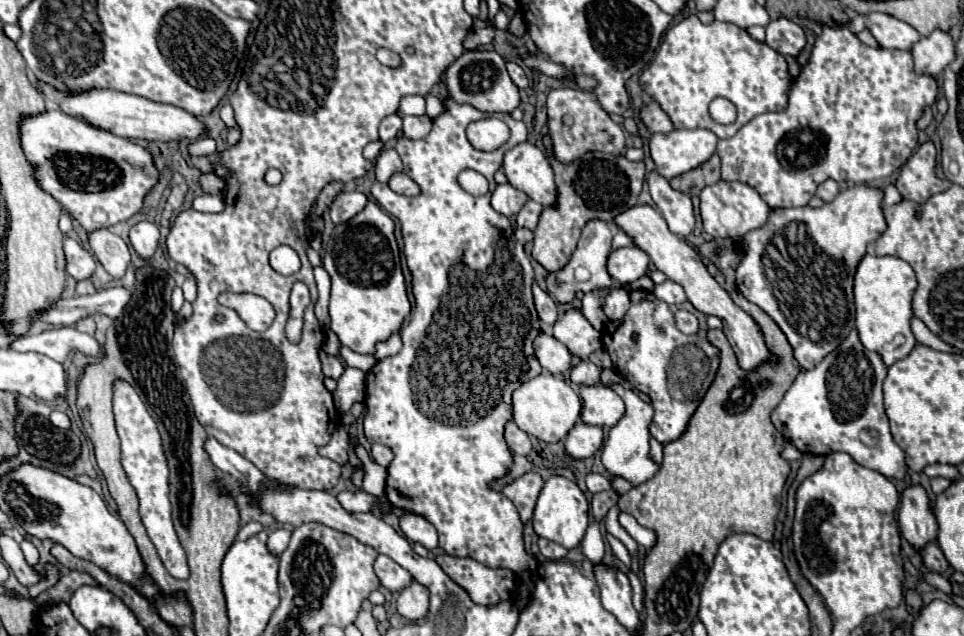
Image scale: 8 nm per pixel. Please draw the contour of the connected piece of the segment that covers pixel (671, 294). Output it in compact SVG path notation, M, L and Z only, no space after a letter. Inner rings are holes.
M666 280L664 284L656 286L654 294L656 294L656 298L660 298L660 300L664 300L668 304L682 304L686 300L684 288L680 284L672 282L672 280Z

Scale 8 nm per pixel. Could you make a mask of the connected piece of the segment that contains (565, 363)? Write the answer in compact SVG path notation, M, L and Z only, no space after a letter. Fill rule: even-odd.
M548 328L536 336L534 354L536 354L538 362L542 364L542 368L546 368L552 374L562 374L562 372L570 370L570 366L572 366L572 354L568 352L568 348L562 342L558 342L552 336L552 332Z

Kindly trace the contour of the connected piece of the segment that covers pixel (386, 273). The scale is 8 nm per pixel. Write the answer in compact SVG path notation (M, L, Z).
M368 202L362 212L352 220L338 224L332 236L326 242L322 256L322 266L330 274L332 292L330 292L330 330L336 332L340 342L358 354L374 354L374 344L386 340L390 334L398 332L404 318L410 314L410 300L406 294L406 282L400 266L400 250L394 236L394 220L384 214L384 210Z

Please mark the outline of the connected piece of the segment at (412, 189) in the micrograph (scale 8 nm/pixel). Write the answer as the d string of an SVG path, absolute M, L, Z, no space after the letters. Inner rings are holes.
M400 172L400 174L394 174L394 176L390 178L388 186L390 186L394 192L398 192L398 194L404 194L404 196L416 196L416 194L420 194L420 188L418 188L418 184L416 184L414 180L410 180L410 178L408 178L404 172Z

